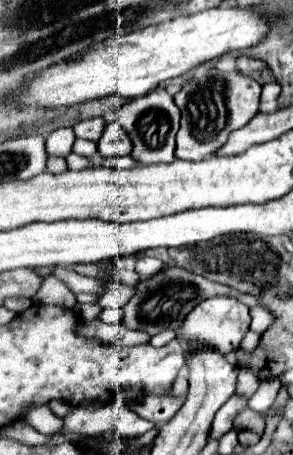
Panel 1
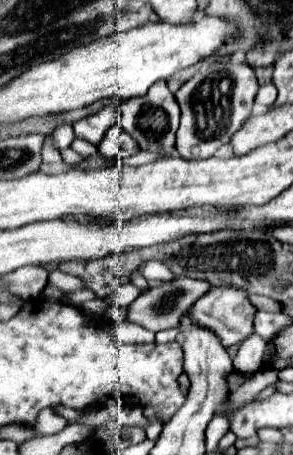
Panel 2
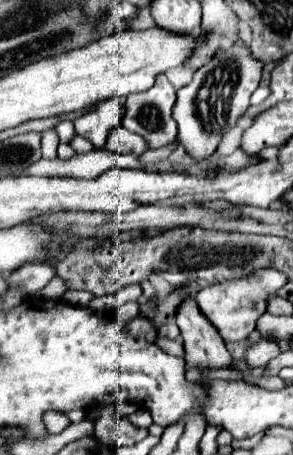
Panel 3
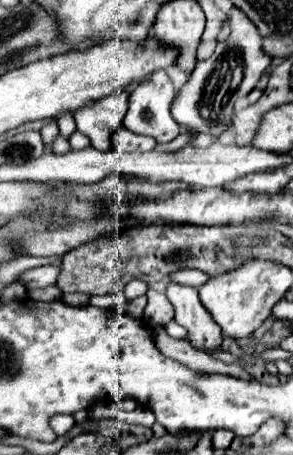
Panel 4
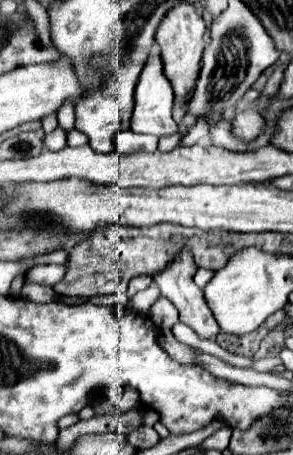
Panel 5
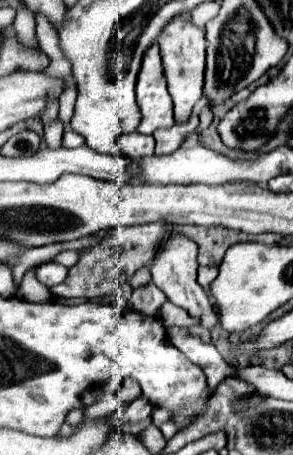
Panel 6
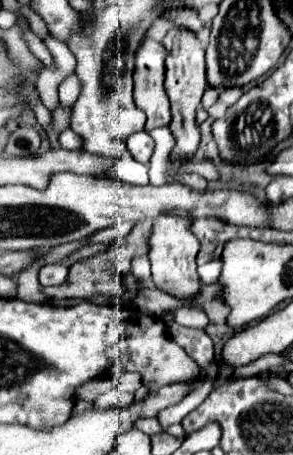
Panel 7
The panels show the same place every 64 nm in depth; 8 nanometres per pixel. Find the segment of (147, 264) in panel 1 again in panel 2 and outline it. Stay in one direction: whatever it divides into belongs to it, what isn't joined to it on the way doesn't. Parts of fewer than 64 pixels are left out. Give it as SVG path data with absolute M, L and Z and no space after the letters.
M158 260L146 262L140 268L140 274L150 282L150 280L172 280L172 272Z

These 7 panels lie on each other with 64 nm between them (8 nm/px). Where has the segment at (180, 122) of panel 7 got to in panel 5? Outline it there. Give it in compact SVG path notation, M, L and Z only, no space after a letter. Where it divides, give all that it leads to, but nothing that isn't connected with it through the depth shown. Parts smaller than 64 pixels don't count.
M178 4L176 8L172 8L172 12L168 12L168 16L164 16L164 20L160 22L158 30L156 30L156 44L160 46L160 56L164 62L164 72L168 76L168 80L172 82L174 94L180 102L184 102L198 78L198 70L200 70L200 56L202 56L202 38L206 32L206 24L202 20L202 16L196 12L194 4Z

